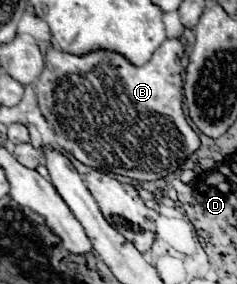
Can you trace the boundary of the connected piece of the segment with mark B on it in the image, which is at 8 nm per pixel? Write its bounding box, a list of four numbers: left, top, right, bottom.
[35,38,201,180]

